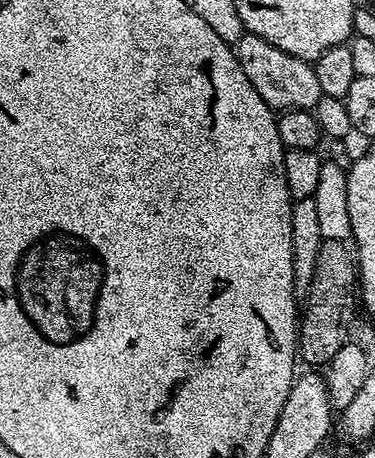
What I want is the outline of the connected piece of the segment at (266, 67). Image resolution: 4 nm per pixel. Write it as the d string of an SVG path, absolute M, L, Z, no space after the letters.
M244 33L234 44L236 58L242 64L242 72L246 72L246 80L254 84L254 92L262 96L262 100L274 112L286 110L315 111L321 92L318 88L316 67L311 62L298 56L290 56L290 52L282 52L282 48L274 48L274 44L266 44L262 36Z

